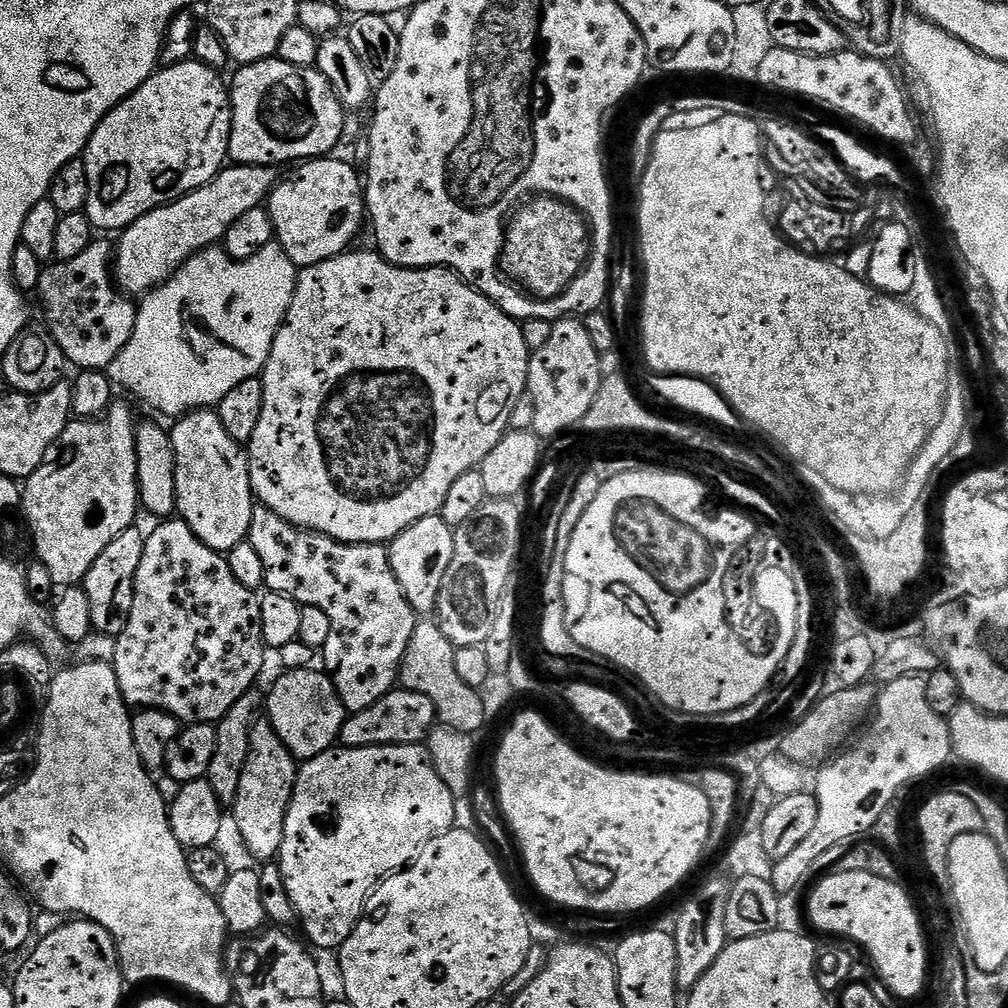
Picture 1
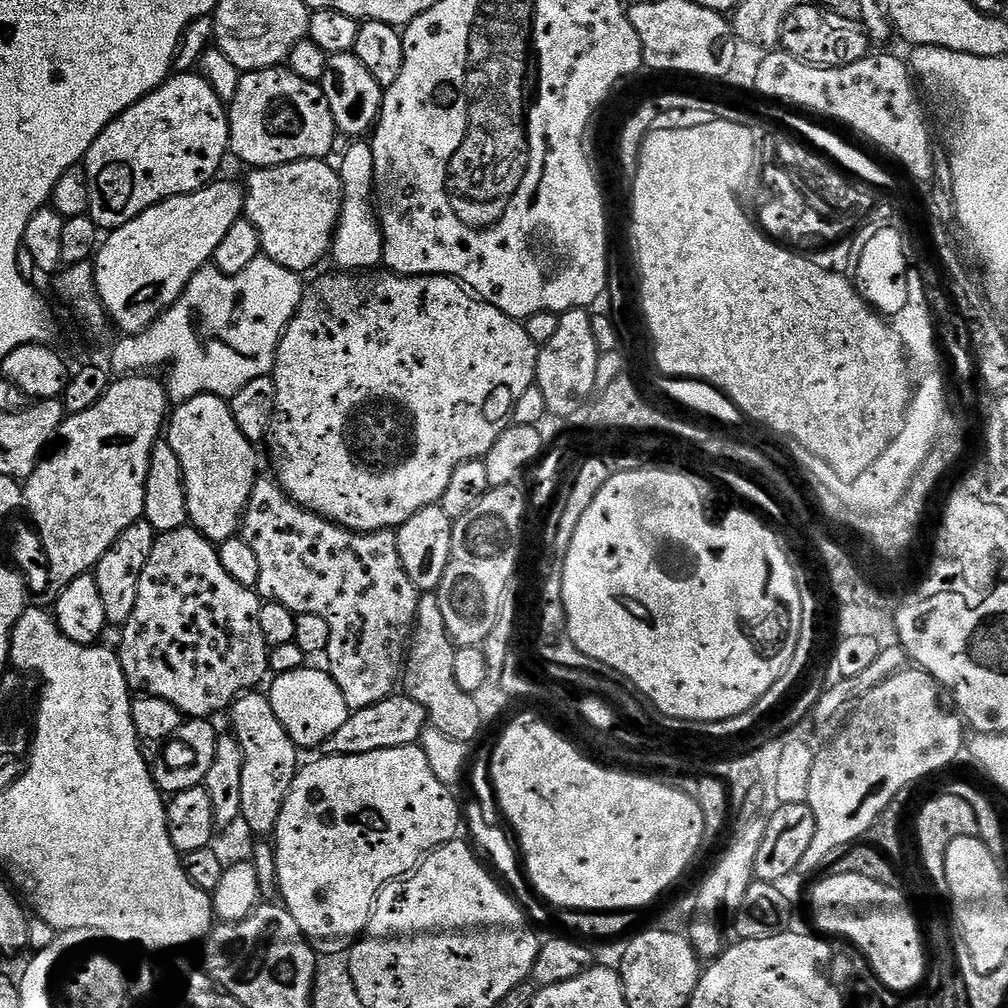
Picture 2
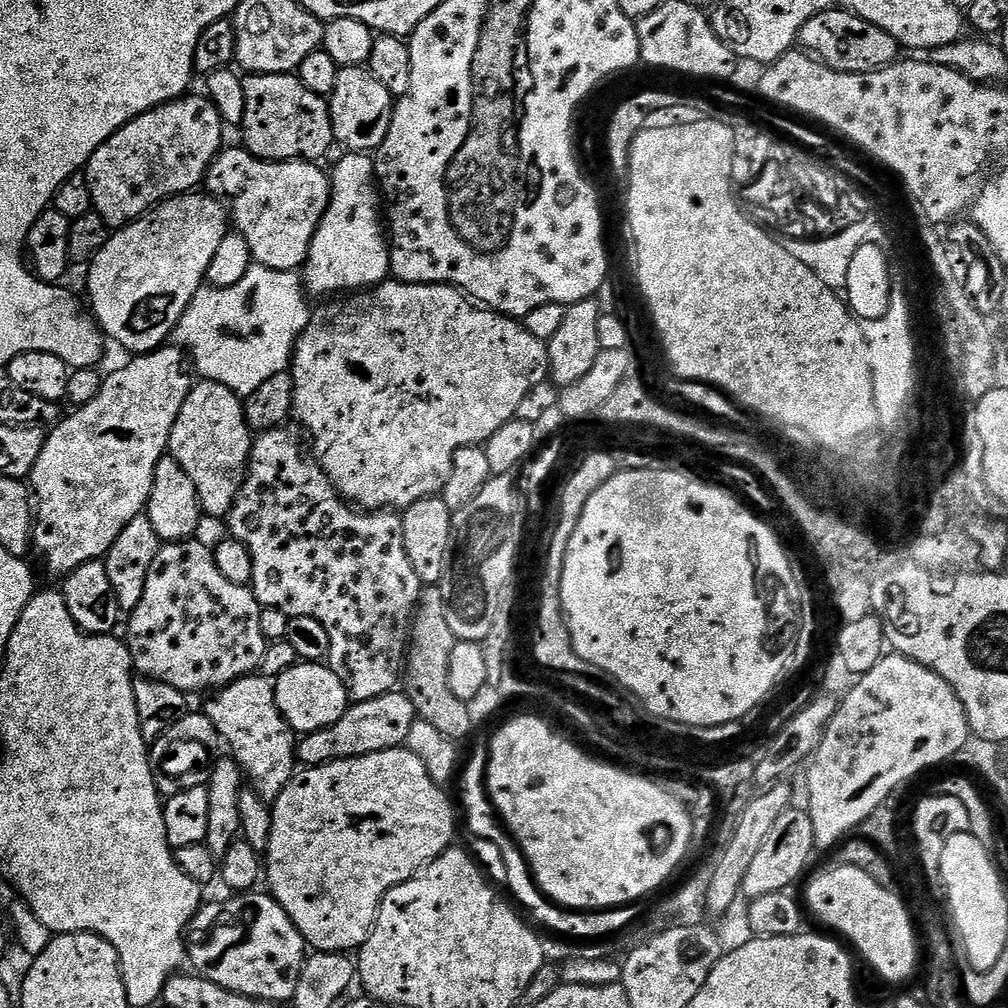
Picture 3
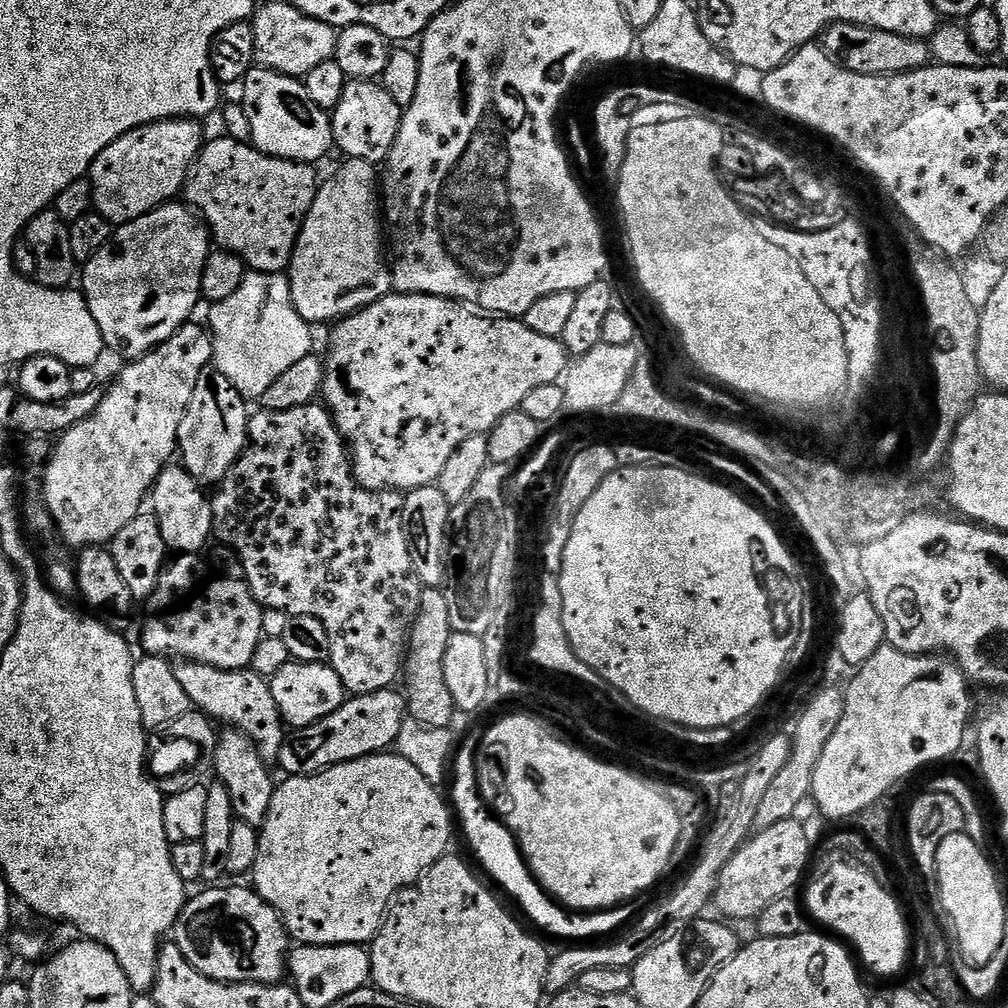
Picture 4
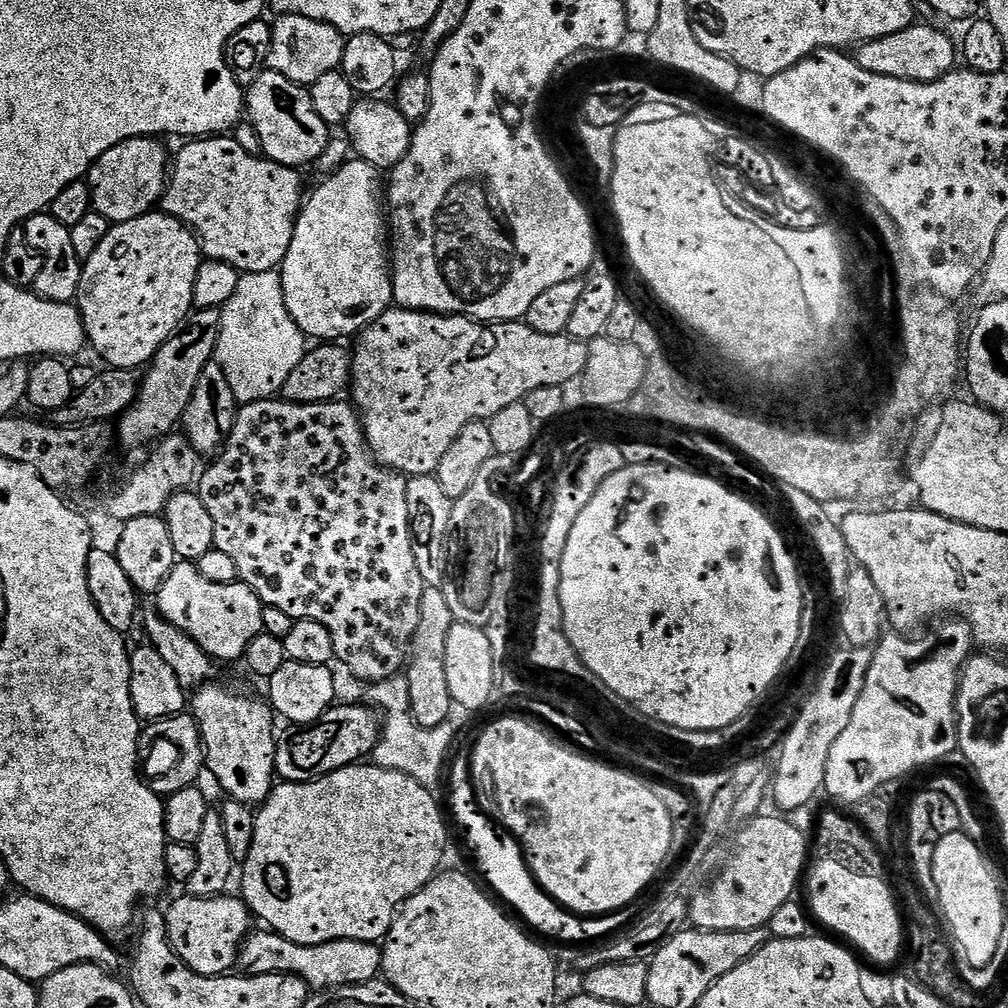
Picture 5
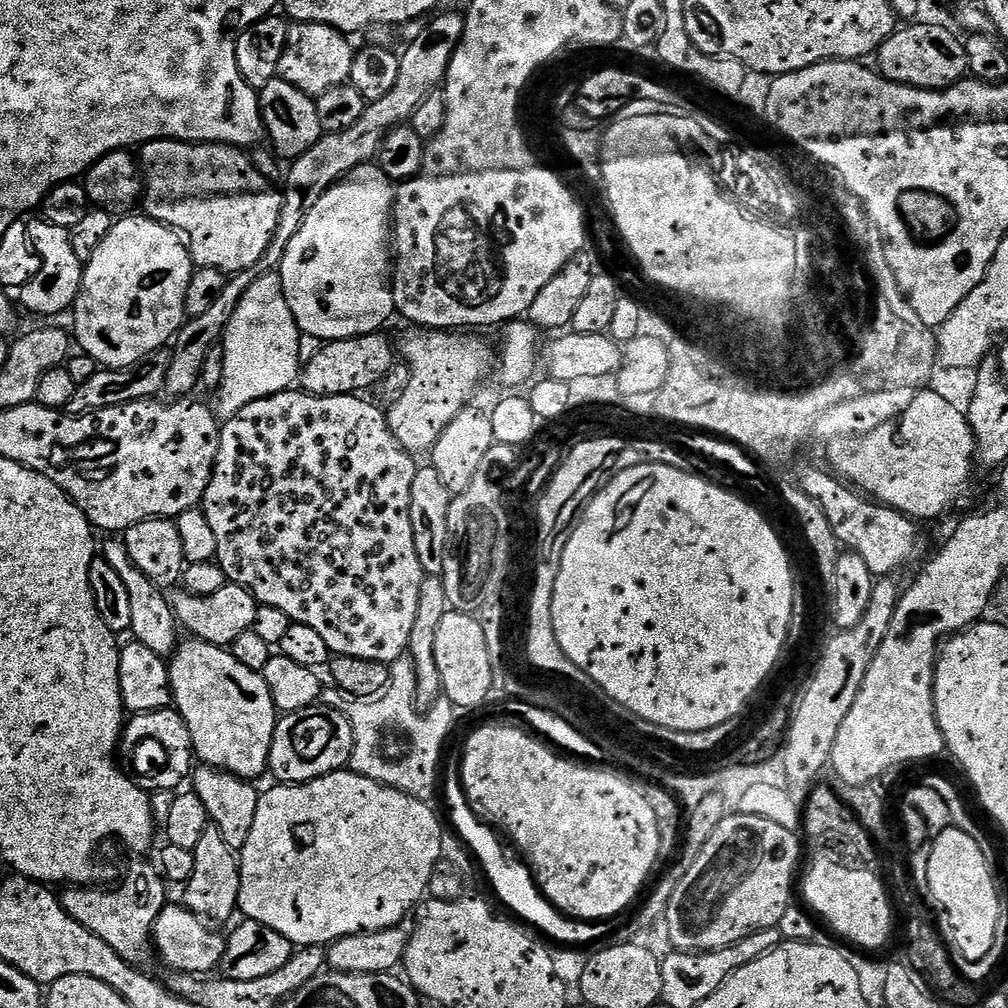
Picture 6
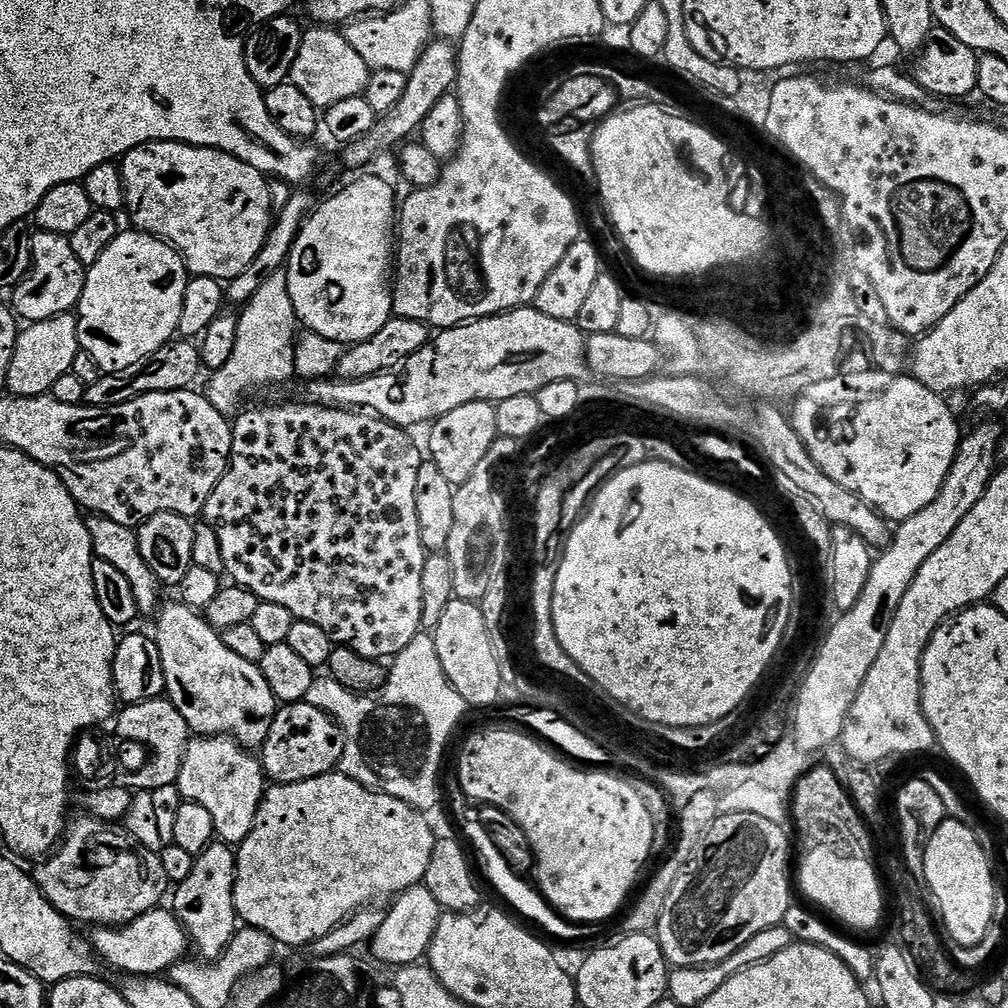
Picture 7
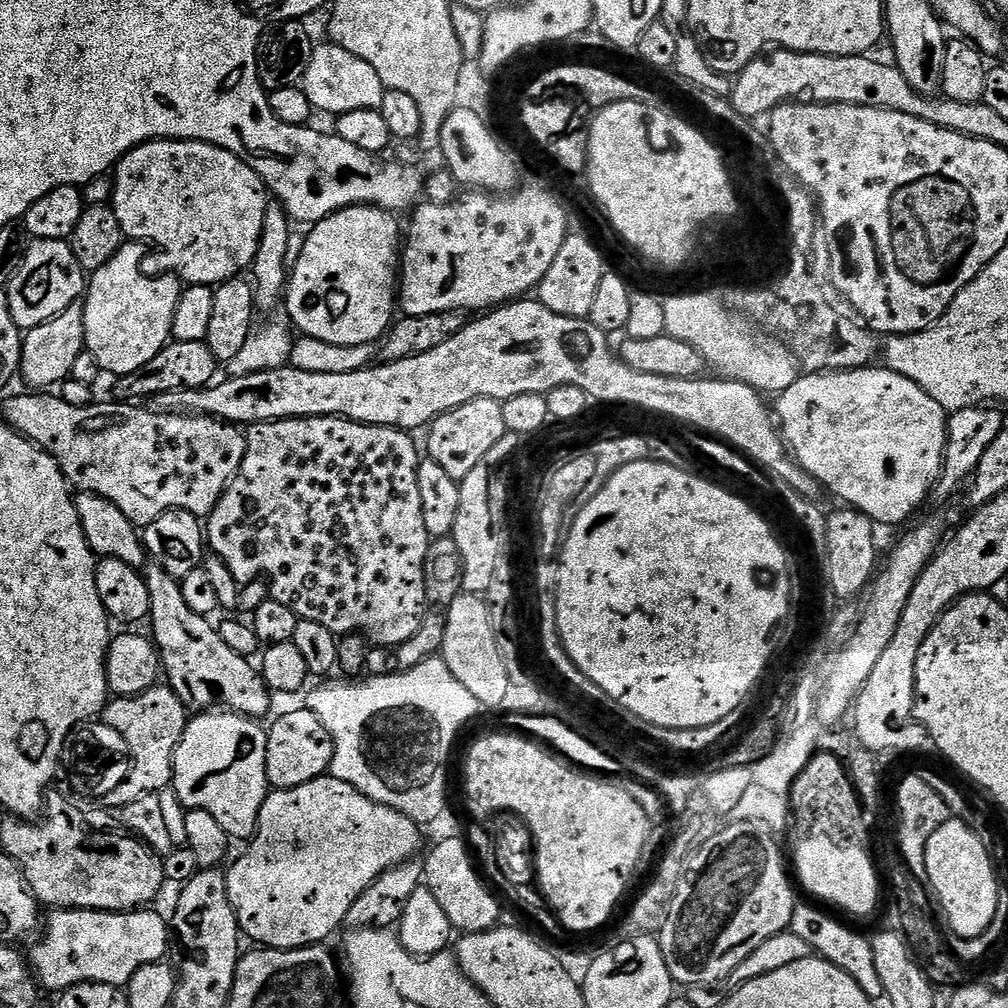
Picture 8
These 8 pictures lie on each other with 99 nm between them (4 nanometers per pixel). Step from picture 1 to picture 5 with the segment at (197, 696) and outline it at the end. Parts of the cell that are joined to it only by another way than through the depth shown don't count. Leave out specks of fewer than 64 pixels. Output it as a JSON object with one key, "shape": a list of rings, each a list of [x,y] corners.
{"shape":[[[178,562],[162,582],[159,592],[155,593],[155,607],[166,622],[178,626],[182,634],[194,638],[202,650],[211,656],[213,661],[243,661],[246,650],[254,638],[264,631],[263,612],[265,604],[250,586],[242,582],[223,584],[210,582],[210,578],[202,578],[195,563]]]}

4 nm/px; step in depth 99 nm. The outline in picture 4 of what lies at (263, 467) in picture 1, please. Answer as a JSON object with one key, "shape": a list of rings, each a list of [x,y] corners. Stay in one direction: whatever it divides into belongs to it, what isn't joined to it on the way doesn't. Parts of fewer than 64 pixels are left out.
{"shape":[[[393,291],[383,296],[378,302],[366,306],[361,312],[356,312],[353,316],[345,316],[332,330],[332,337],[328,340],[328,356],[323,357],[322,400],[331,412],[336,428],[344,435],[344,442],[350,449],[352,470],[356,479],[363,488],[371,488],[374,492],[395,490],[407,494],[414,488],[435,485],[442,474],[442,466],[446,466],[450,454],[454,454],[454,450],[458,450],[458,446],[462,446],[466,438],[483,436],[491,432],[502,417],[519,409],[522,398],[526,398],[530,390],[557,383],[570,367],[570,357],[560,339],[555,340],[546,338],[543,334],[534,334],[534,330],[530,330],[530,326],[526,326],[523,319],[481,314],[467,304],[461,304],[458,300],[447,300],[441,296]]]}

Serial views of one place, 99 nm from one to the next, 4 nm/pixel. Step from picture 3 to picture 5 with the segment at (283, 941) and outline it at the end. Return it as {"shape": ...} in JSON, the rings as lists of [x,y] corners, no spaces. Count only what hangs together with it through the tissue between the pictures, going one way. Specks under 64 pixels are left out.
{"shape":[[[181,894],[166,908],[168,937],[174,951],[190,970],[203,976],[222,976],[237,967],[240,950],[250,935],[254,917],[243,899],[222,896],[189,896]]]}

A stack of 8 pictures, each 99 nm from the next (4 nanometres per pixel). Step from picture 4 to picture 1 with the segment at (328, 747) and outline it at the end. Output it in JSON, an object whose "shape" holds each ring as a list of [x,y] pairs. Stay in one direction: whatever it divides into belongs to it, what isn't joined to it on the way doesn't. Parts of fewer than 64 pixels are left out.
{"shape":[[[403,686],[388,692],[374,706],[351,713],[340,731],[339,743],[345,748],[377,748],[395,744],[424,744],[438,721],[434,702],[426,694],[406,690]]]}

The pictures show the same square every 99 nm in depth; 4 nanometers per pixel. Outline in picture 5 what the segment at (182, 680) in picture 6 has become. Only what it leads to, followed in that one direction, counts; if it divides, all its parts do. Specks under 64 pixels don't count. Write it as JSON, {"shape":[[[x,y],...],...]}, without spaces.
{"shape":[[[209,682],[201,685],[195,691],[193,702],[191,699],[190,710],[200,727],[200,741],[204,743],[204,763],[206,772],[220,783],[220,788],[227,799],[237,800],[249,806],[259,806],[268,801],[272,793],[276,775],[276,738],[274,728],[276,716],[272,707],[263,698],[254,696],[248,698],[238,692],[234,692],[217,682]]]}

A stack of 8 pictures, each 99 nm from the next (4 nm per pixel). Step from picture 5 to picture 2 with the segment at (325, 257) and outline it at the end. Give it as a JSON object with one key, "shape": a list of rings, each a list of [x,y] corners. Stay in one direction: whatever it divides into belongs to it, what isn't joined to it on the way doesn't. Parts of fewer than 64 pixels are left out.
{"shape":[[[352,142],[344,152],[344,157],[338,163],[340,181],[344,187],[344,201],[340,211],[340,221],[336,223],[336,232],[332,236],[332,250],[330,260],[336,263],[337,269],[345,272],[362,272],[372,270],[383,261],[384,258],[384,235],[380,229],[380,218],[376,201],[374,199],[374,154],[371,143]]]}

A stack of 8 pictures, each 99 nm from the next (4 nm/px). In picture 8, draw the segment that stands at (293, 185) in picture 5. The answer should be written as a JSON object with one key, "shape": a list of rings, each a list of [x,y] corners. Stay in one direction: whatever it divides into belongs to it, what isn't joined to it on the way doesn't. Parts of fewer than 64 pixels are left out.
{"shape":[[[149,140],[148,143],[139,144],[137,148],[129,150],[116,163],[110,203],[114,214],[118,214],[118,222],[129,241],[139,242],[145,246],[153,244],[154,247],[161,248],[168,255],[169,262],[172,263],[171,271],[179,276],[185,285],[215,286],[224,284],[228,280],[235,280],[251,269],[254,258],[258,254],[258,242],[262,238],[262,222],[266,218],[269,199],[270,193],[263,178],[254,170],[250,170],[250,166],[246,166],[246,162],[242,162],[234,154],[230,154],[230,150],[222,150],[218,146],[207,144],[201,140]]]}

